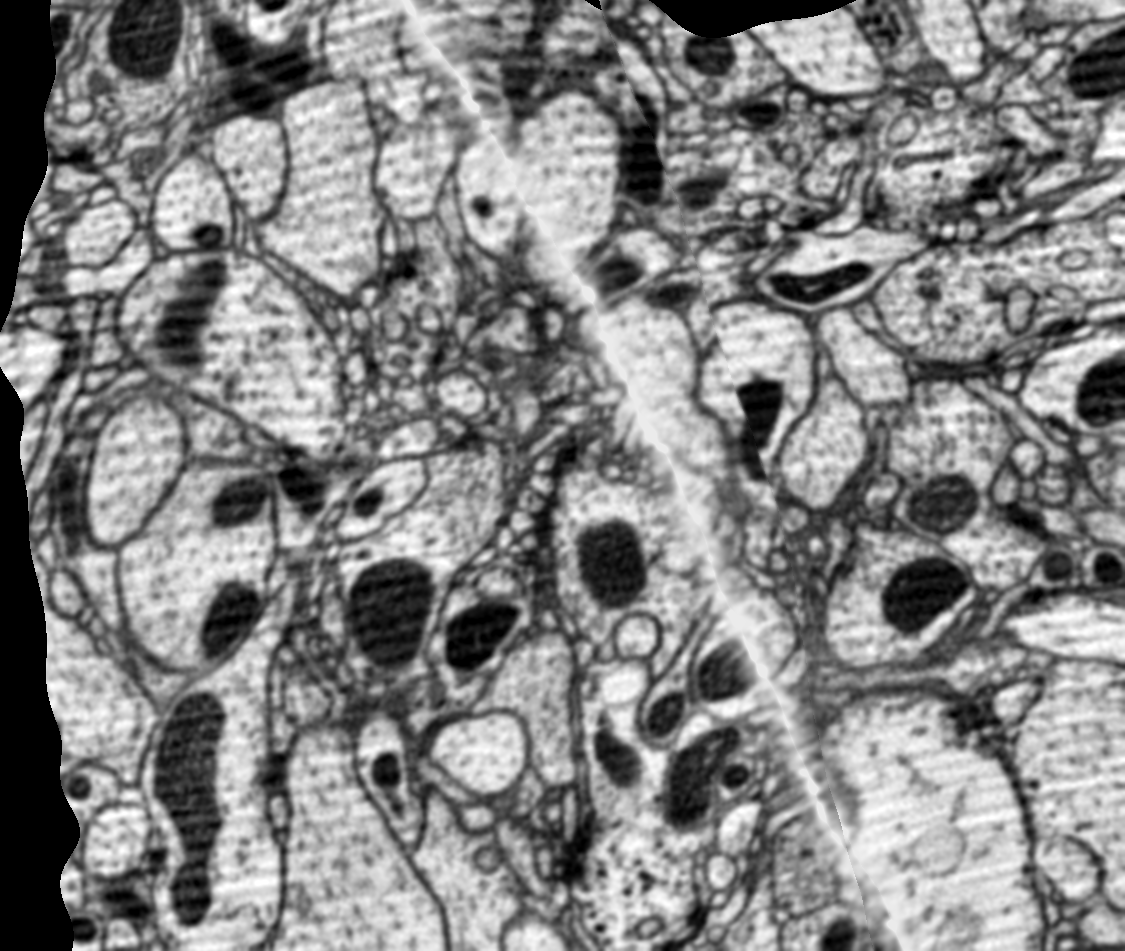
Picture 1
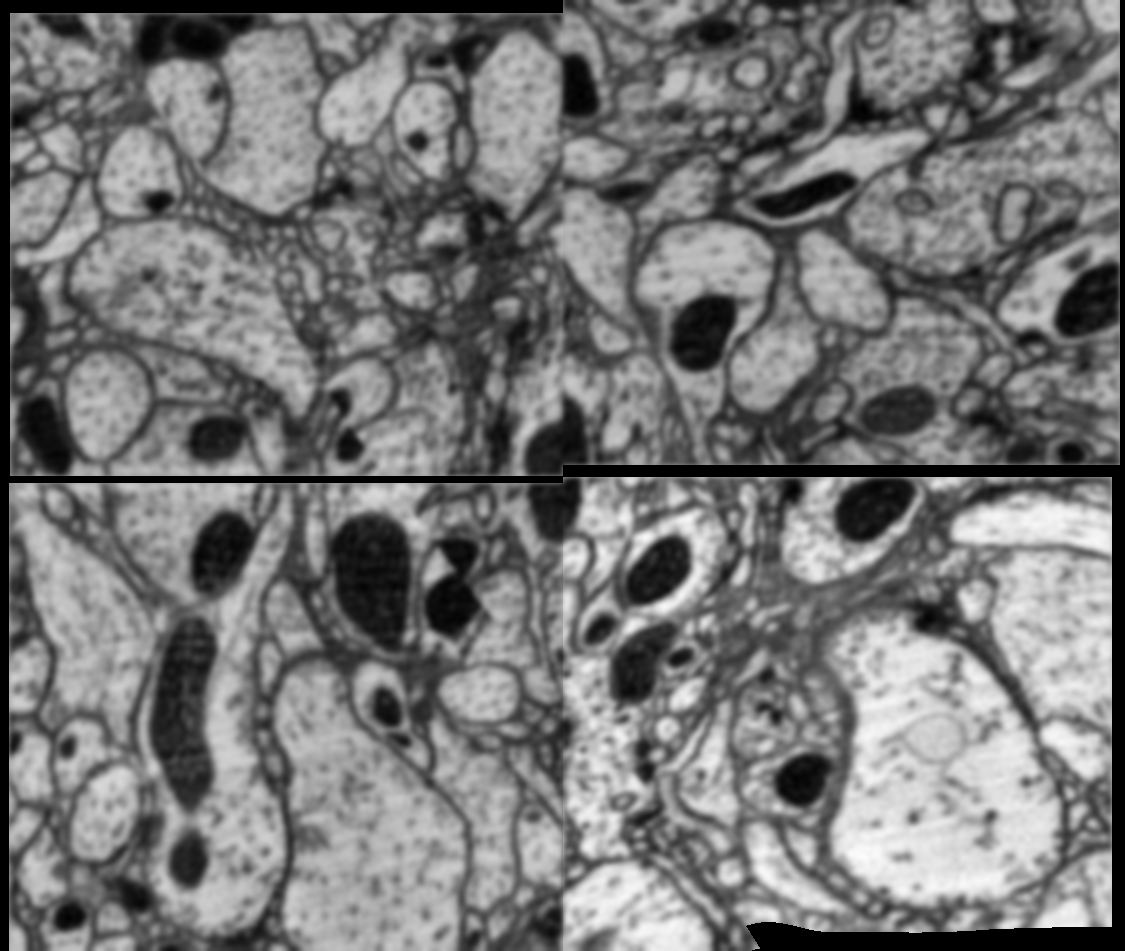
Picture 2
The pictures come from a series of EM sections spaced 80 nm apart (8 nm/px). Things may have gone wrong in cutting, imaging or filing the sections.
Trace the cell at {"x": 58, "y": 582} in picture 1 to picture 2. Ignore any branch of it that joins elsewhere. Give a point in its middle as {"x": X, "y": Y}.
{"x": 61, "y": 505}

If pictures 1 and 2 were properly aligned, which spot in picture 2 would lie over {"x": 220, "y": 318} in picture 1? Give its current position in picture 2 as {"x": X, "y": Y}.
{"x": 166, "y": 275}

